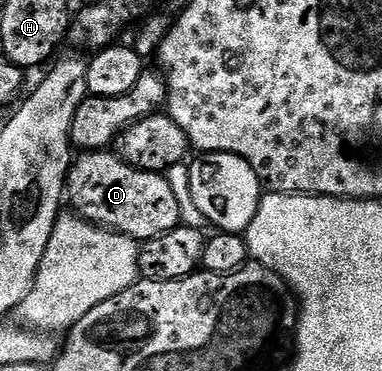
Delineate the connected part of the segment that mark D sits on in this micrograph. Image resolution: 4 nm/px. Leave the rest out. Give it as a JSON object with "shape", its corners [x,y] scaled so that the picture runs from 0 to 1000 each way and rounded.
{"shape":[[[288,407],[217,410],[175,466],[178,547],[217,593],[380,655],[479,604],[476,563],[455,509],[419,466],[380,466],[325,439]]]}

